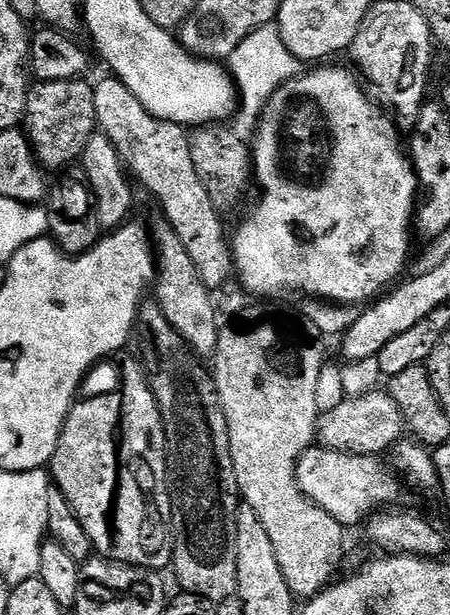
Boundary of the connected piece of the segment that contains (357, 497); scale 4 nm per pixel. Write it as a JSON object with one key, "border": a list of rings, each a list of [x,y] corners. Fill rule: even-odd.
{"border":[[[312,447],[301,455],[299,466],[295,469],[295,481],[307,500],[333,515],[340,525],[350,527],[358,521],[366,522],[384,507],[394,506],[391,504],[399,497],[400,478],[379,461],[382,460],[375,455]]]}

